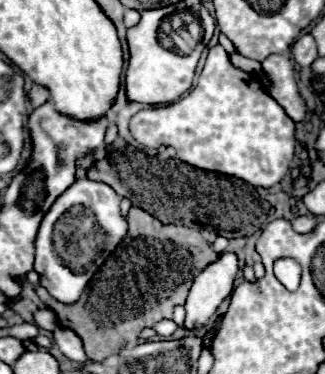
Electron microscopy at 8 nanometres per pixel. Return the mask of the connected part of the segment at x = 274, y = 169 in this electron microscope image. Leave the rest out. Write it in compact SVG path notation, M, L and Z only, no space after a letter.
M219 44L211 46L207 52L205 66L199 74L199 84L195 84L173 104L151 106L137 112L131 118L131 134L147 148L173 146L179 160L201 170L241 178L255 188L271 188L279 184L287 176L295 158L295 124L283 116L283 108L267 94L257 76L235 68Z

